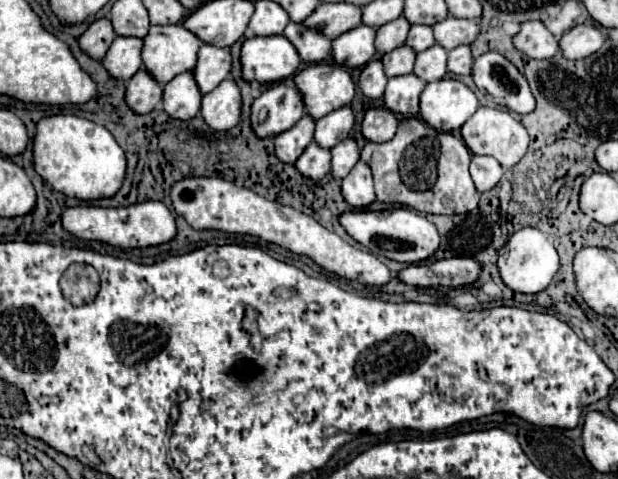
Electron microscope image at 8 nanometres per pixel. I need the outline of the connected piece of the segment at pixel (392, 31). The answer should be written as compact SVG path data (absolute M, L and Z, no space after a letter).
M399 17L395 21L389 21L387 25L381 25L377 29L377 35L375 35L375 51L377 53L389 53L397 47L401 47L407 39L407 33L409 33L409 23L405 17Z

